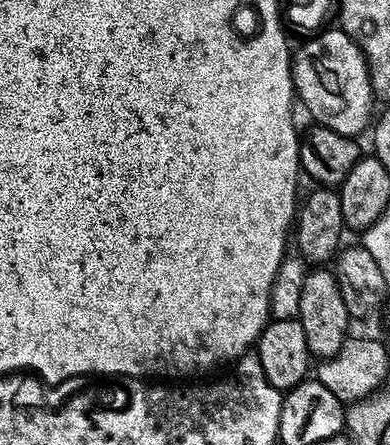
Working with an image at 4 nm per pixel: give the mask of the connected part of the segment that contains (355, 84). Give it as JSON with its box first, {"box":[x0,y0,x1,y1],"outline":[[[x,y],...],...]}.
{"box":[292,27,374,138],"outline":[[[339,27],[325,28],[305,41],[300,50],[295,50],[292,63],[292,82],[299,104],[301,101],[308,108],[317,126],[343,137],[359,138],[359,133],[374,121],[372,80],[364,52]]]}

